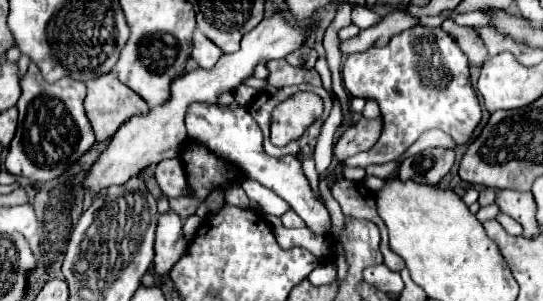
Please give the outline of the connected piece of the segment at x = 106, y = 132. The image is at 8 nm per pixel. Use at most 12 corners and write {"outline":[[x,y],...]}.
{"outline":[[111,70],[87,82],[85,112],[97,142],[147,102]]}

